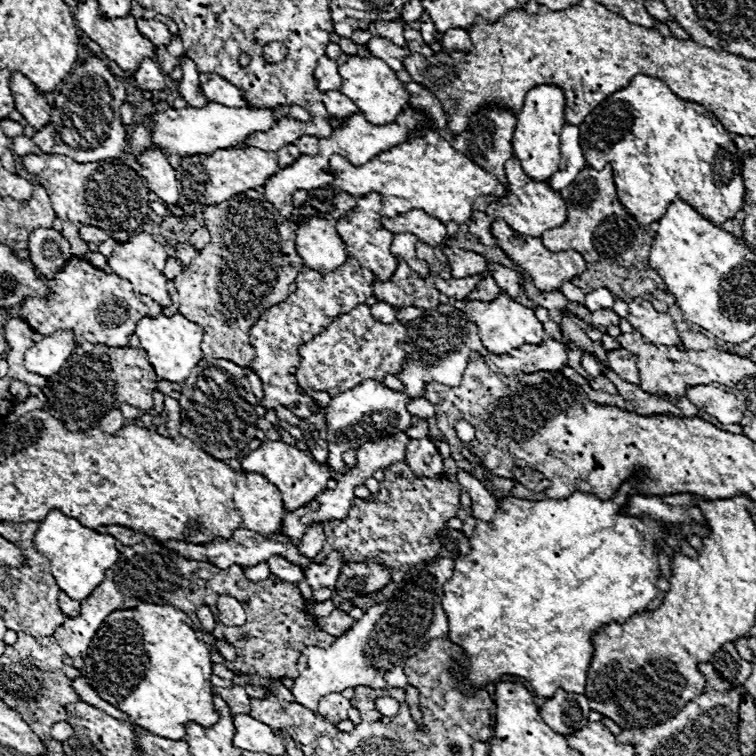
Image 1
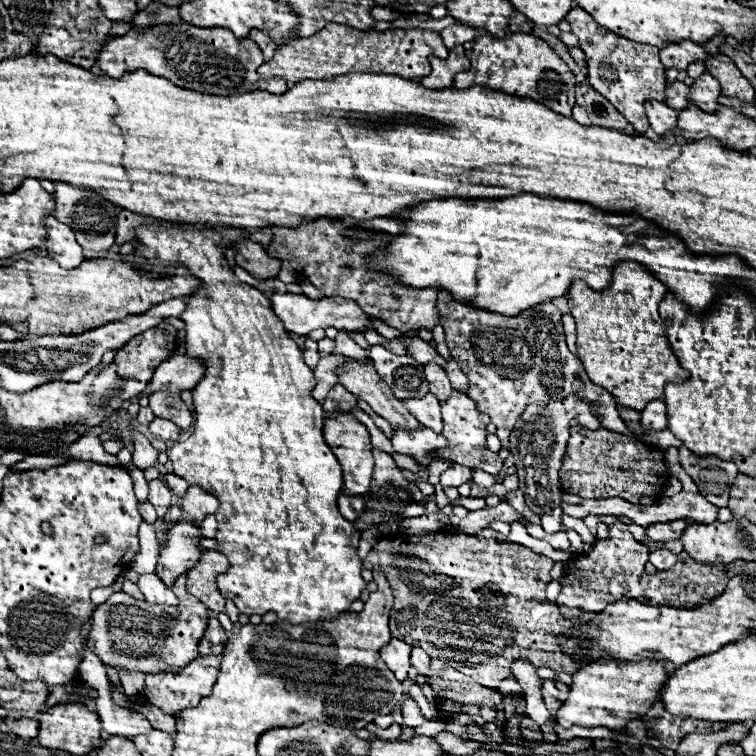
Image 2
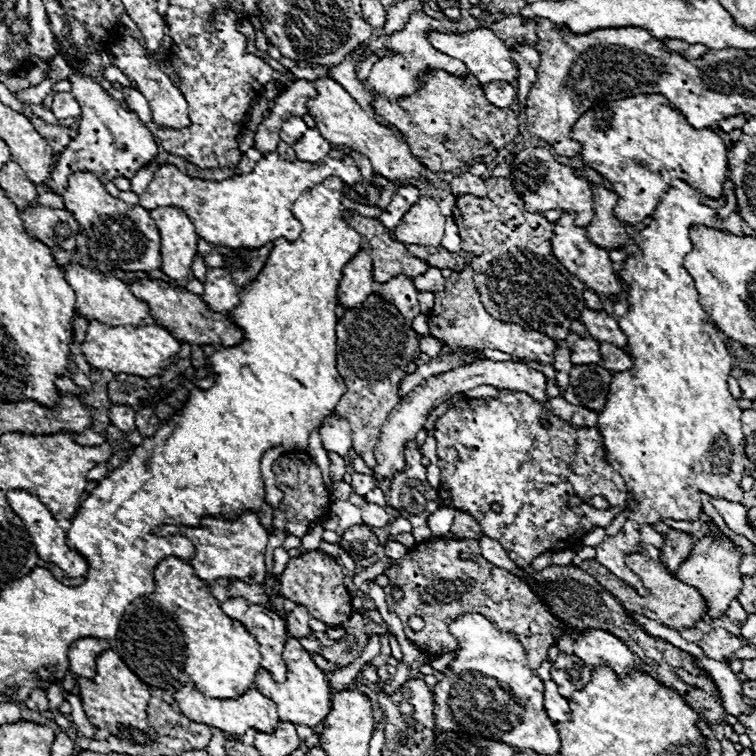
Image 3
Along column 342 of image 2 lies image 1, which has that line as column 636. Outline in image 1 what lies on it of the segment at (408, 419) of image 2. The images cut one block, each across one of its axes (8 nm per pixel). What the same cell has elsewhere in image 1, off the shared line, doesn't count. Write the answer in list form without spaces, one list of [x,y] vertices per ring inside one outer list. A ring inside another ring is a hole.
[[[624,348],[610,350],[610,352],[608,352],[608,364],[610,364],[610,368],[612,368],[622,380],[628,380],[630,384],[640,384],[638,366],[636,366],[632,354],[626,352]]]

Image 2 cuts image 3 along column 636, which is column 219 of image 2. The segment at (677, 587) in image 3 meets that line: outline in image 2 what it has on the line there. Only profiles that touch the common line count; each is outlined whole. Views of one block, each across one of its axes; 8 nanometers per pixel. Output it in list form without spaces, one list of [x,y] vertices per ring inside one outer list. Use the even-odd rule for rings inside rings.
[[[206,550],[202,554],[200,562],[186,574],[188,576],[188,582],[186,582],[188,592],[192,596],[196,596],[198,600],[202,600],[216,614],[224,612],[224,602],[226,602],[216,588],[216,578],[220,574],[228,572],[228,568],[230,568],[230,562],[224,554]]]

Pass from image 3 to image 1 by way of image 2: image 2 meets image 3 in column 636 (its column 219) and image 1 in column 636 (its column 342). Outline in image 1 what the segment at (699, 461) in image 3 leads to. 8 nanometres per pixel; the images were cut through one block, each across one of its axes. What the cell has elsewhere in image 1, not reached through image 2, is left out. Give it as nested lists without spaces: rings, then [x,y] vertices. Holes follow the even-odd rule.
[[[628,480],[610,500],[598,500],[594,494],[578,492],[562,500],[540,502],[512,496],[498,502],[492,520],[476,520],[476,528],[470,536],[470,554],[454,558],[454,574],[444,584],[442,600],[442,608],[450,622],[448,640],[460,646],[468,656],[468,666],[452,670],[452,678],[464,694],[476,694],[502,674],[528,680],[534,694],[544,698],[552,698],[556,688],[584,694],[586,672],[594,652],[590,644],[592,632],[608,622],[622,624],[630,616],[644,612],[648,602],[658,594],[656,542],[664,536],[664,522],[642,520],[618,512],[634,486],[636,480]]]

